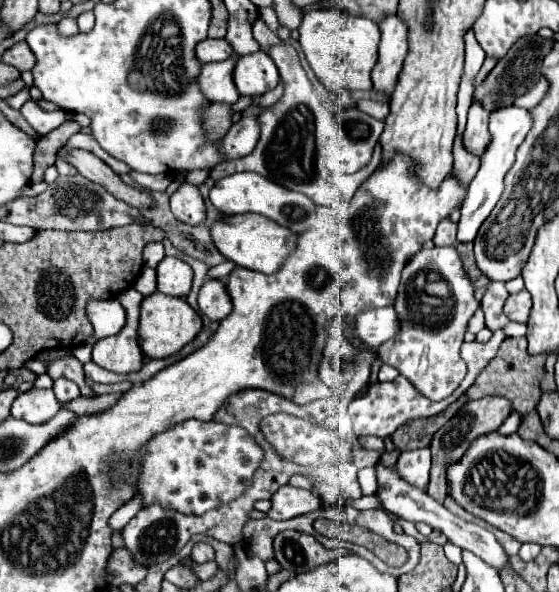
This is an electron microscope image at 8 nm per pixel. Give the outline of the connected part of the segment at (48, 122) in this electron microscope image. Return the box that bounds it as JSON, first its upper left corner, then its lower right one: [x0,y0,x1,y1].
[21,100,67,136]

